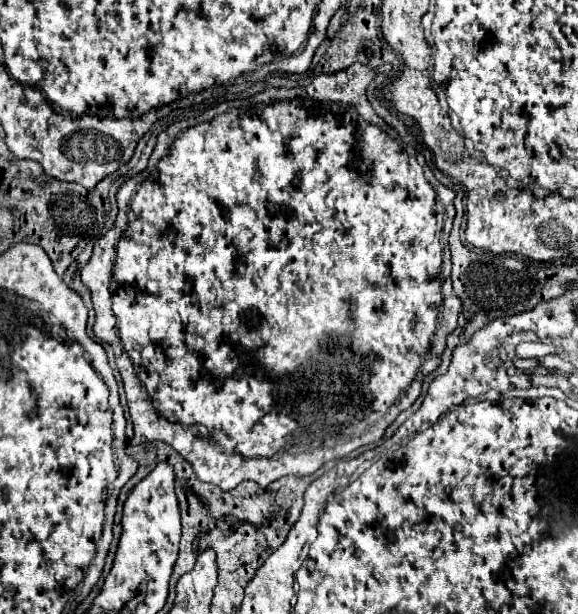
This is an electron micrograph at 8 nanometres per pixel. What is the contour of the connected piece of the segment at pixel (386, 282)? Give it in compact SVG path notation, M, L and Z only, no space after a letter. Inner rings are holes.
M356 62L356 64L352 64L352 66L348 66L348 68L346 68L346 70L340 70L340 72L336 72L336 74L320 74L320 76L316 76L316 78L314 78L314 82L312 82L312 84L310 84L310 86L306 86L306 88L270 88L270 90L266 90L266 92L260 92L260 94L258 94L258 96L256 96L256 100L258 100L258 102L272 102L272 104L254 104L254 106L248 106L248 108L234 108L234 110L230 110L230 112L226 112L226 114L220 114L220 116L216 116L216 118L214 118L214 120L212 120L212 122L202 122L202 124L198 124L198 126L194 126L194 128L188 128L188 130L186 130L186 132L184 132L184 134L180 134L180 136L178 136L178 138L176 138L176 142L174 142L174 144L172 144L172 146L170 146L170 152L168 152L168 156L164 156L164 158L162 158L162 160L160 160L160 164L158 164L158 176L156 176L156 180L154 180L154 182L150 182L150 188L148 188L148 190L146 190L146 194L136 194L136 196L134 196L134 198L132 198L132 194L134 194L134 184L124 184L124 186L122 186L122 188L120 188L120 190L118 190L118 194L116 194L116 196L118 196L118 208L120 208L120 212L118 212L118 216L116 216L116 222L114 222L114 228L112 228L112 230L108 230L108 232L106 232L106 234L104 234L104 236L102 236L102 238L100 238L100 240L98 240L98 242L96 242L96 246L94 246L94 252L92 252L92 258L90 258L90 260L88 260L88 264L86 264L86 266L84 266L84 268L82 268L82 272L80 272L80 276L82 276L82 282L84 282L84 284L86 284L86 286L88 286L88 288L90 288L90 292L92 292L92 302L94 302L94 310L96 310L96 324L94 324L94 334L96 334L96 336L98 336L98 338L102 338L102 340L104 340L104 342L108 342L108 344L110 344L110 346L112 346L112 350L114 350L114 356L116 356L116 364L118 364L118 372L120 372L120 376L122 376L122 382L124 382L124 390L126 390L126 398L128 398L128 408L130 408L130 418L132 418L132 424L134 424L134 438L132 438L132 442L130 442L130 444L132 444L132 446L134 446L134 444L136 444L136 446L138 446L138 444L142 444L142 442L166 442L166 444L168 444L168 446L172 446L172 448L174 448L174 450L176 450L176 452L178 452L178 454L180 454L180 456L182 456L182 458L184 458L184 460L186 460L186 462L188 462L188 464L190 464L190 466L192 466L192 468L194 468L194 474L196 474L196 478L198 478L198 480L200 480L200 482L208 482L208 484L214 484L214 486L218 486L218 488L220 488L220 490L224 490L224 492L228 492L228 490L232 490L232 488L236 488L236 486L238 486L238 484L242 484L242 482L244 482L244 480L250 480L250 482L256 482L256 484L258 484L258 486L260 486L260 488L266 488L266 486L268 486L268 484L272 484L272 482L276 482L276 480L280 480L280 478L284 478L284 476L300 476L300 474L302 474L302 476L310 476L310 474L314 474L314 472L316 472L316 470L318 470L318 468L320 468L320 466L322 466L322 464L324 464L324 462L326 462L326 460L336 460L336 459L343 459L343 458L346 458L346 457L348 457L348 455L350 455L350 453L352 453L352 452L353 452L353 451L354 451L354 450L356 450L356 448L360 448L360 447L362 447L362 446L366 446L366 445L370 445L370 444L373 444L373 443L375 443L375 442L378 442L378 441L380 441L380 440L382 440L382 436L384 436L384 432L386 432L386 428L388 428L388 426L390 426L390 424L392 424L392 422L394 422L394 420L396 420L396 416L394 416L394 410L396 410L396 414L400 414L400 412L398 412L398 410L400 410L400 408L398 408L398 398L400 398L400 394L402 394L402 392L404 392L404 390L406 390L406 388L408 388L408 382L412 382L412 378L416 378L416 380L414 380L414 382L412 382L412 386L410 386L410 388L408 388L408 404L412 404L412 402L414 402L414 400L416 400L416 398L418 398L418 394L420 394L420 388L422 388L422 380L424 380L424 376L426 376L426 372L428 372L428 370L430 370L430 368L432 368L432 366L438 366L438 364L440 364L440 356L442 356L442 352L444 352L444 348L446 348L446 336L448 336L448 334L450 334L450 332L452 332L452 330L454 330L454 328L456 328L456 326L458 326L458 314L460 314L460 310L462 310L462 304L460 304L460 298L458 298L458 296L456 296L456 294L454 294L454 290L452 290L452 282L450 282L450 250L448 250L448 242L446 242L446 240L448 240L448 234L450 234L450 232L444 232L444 234L442 234L442 224L444 224L444 222L442 222L442 220L444 220L444 210L440 210L440 206L438 206L438 198L440 198L440 202L442 202L442 204L444 204L444 206L448 206L448 208L452 208L452 200L454 200L454 196L456 196L456 194L454 194L454 192L452 192L452 190L450 190L450 188L446 188L446 186L442 186L442 184L440 184L440 182L438 182L438 180L436 180L436 178L434 178L434 174L432 174L432 172L430 172L430 170L426 170L426 178L428 178L428 182L430 182L430 184L428 184L428 182L426 182L426 178L424 178L424 170L422 170L422 166L420 166L420 164L418 164L418 161L417 161L417 156L420 156L420 154L418 154L418 152L416 152L416 156L412 156L412 155L408 155L408 153L407 153L407 152L404 152L404 148L403 148L403 146L402 146L402 145L401 145L401 143L399 143L399 142L398 142L398 141L397 141L397 140L395 140L395 139L393 139L393 138L391 138L391 137L390 137L390 136L389 136L389 135L388 135L388 134L387 134L387 133L386 133L386 132L384 132L384 130L380 130L380 128L378 128L378 126L384 126L384 122L382 122L382 118L380 118L380 116L378 116L378 114L376 114L376 112L374 112L374 108L372 108L372 106L370 106L370 102L368 102L368 96L366 96L366 90L368 90L368 86L370 86L370 82L372 82L372 80L374 80L374 78L376 78L376 76L378 76L378 74L390 74L390 70L392 70L392 66L390 66L390 64L382 64L382 66L378 66L378 68L372 68L372 66L366 66L366 64L358 64L358 62ZM302 92L306 92L306 96L310 96L310 98L314 98L314 100L330 100L330 102L312 102L312 100L302 100L302 98L296 98L296 96L300 96L300 94L302 94ZM440 234L442 234L442 240L444 240L444 262L442 262L442 244L440 244ZM440 268L442 268L442 276L444 276L444 282L440 282L440 280L436 280L436 278L438 278L438 274L440 274ZM442 296L444 296L444 310L442 310L442 318L440 318L440 320L438 320L438 314L440 314L440 306L442 306ZM112 302L114 302L114 314L116 314L116 318L118 318L118 332L120 332L120 338L118 338L118 332L116 332L116 318L114 318L114 314L112 314ZM174 422L180 422L180 424L182 424L182 426L186 426L186 428L194 428L194 426L196 426L196 428L202 428L202 430L204 430L204 432L208 432L208 434L206 434L206 436L208 436L208 438L206 438L206 437L202 437L202 436L199 436L199 435L197 435L197 434L195 434L195 433L192 433L192 430L191 430L191 429L185 429L185 428L182 428L182 426L180 426L180 424L174 424ZM352 438L360 438L360 440L356 440L356 446L352 446L352 448L336 448L336 446L340 446L340 444L342 444L342 446L344 446L344 444L346 444L346 442L348 442L348 440L352 440Z

